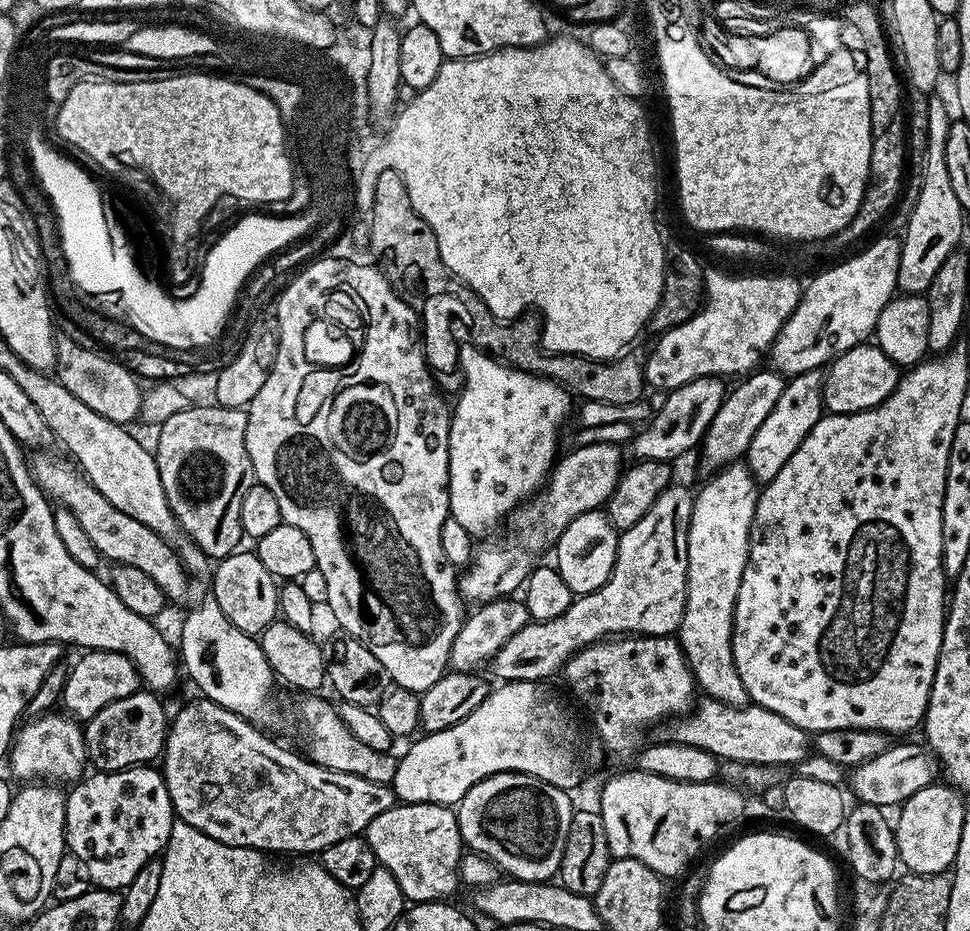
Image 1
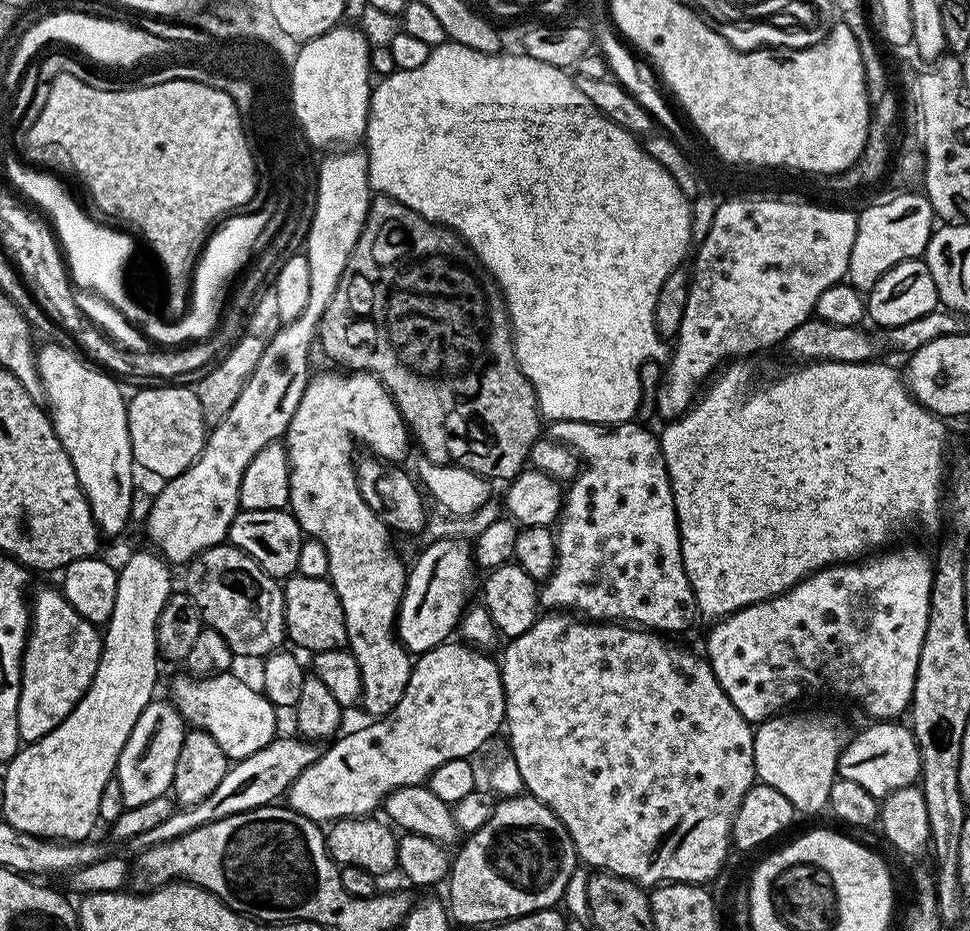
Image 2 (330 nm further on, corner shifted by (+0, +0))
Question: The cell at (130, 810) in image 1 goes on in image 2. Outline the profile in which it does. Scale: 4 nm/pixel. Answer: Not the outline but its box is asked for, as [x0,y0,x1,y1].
[115,698,186,809]

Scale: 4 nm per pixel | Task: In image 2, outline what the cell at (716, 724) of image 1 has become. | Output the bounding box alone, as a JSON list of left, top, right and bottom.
[836,722,920,798]

